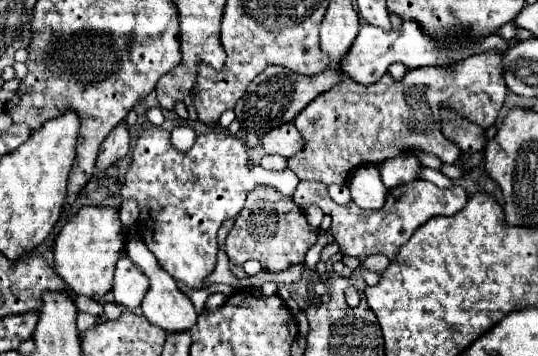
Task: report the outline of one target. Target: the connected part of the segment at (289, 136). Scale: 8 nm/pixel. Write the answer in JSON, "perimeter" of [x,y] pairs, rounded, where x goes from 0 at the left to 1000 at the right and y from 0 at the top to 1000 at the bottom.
{"perimeter":[[[526,348],[504,371],[496,371],[485,393],[489,421],[496,433],[519,433],[530,444],[548,438],[552,427],[559,427],[567,416],[567,393],[556,376],[556,365],[548,360],[548,348]]]}

